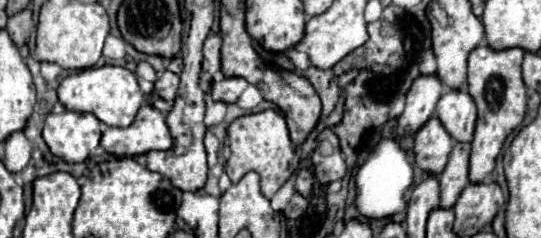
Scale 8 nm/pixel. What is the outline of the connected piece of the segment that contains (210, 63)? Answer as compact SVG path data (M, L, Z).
M208 35L204 41L204 61L202 61L202 77L208 81L212 75L220 69L220 47L222 37L220 35Z

